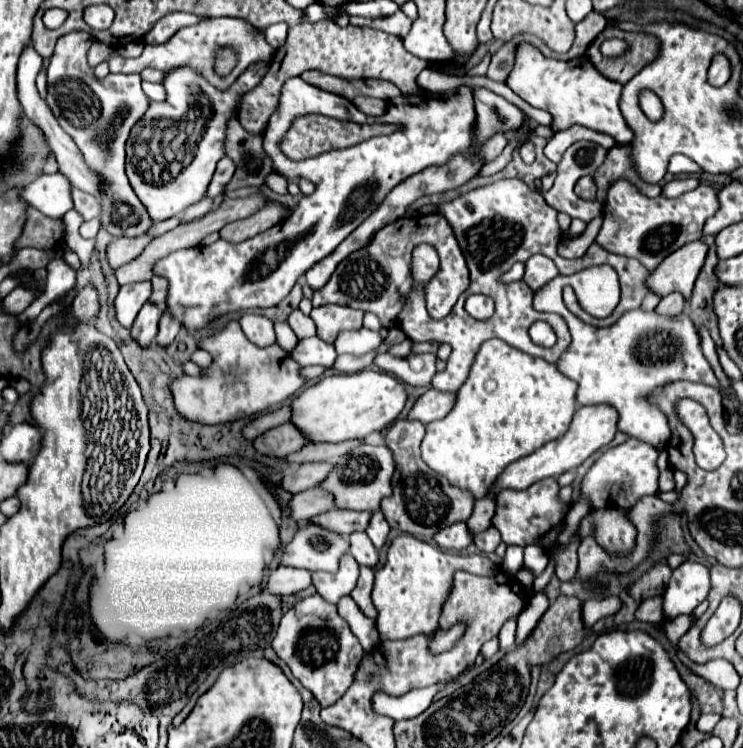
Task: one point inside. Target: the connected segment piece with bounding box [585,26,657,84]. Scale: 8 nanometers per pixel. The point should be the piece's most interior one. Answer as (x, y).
(640, 47)

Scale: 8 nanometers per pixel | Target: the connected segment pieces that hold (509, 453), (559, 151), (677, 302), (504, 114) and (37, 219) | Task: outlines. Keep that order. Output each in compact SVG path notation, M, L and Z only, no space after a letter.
M499 338L487 340L477 352L467 380L457 390L451 412L427 424L421 456L453 486L471 492L473 498L483 498L511 462L567 432L577 410L575 390L577 382L559 374L553 364L511 348Z
M571 126L563 132L557 132L551 140L547 142L544 148L545 156L552 162L558 164L562 159L563 152L577 140L591 140L591 142L597 142L601 144L603 148L611 148L615 144L615 140L611 136L605 136L601 132L595 132L595 130L589 130L589 128L583 128L583 126Z
M669 294L669 296L665 296L665 298L657 304L655 312L661 314L661 316L677 316L677 314L681 314L687 306L689 306L689 302L687 302L681 294Z
M473 88L473 98L477 110L477 126L475 126L477 142L487 140L493 132L517 130L523 124L523 112L503 96L487 88Z
M29 208L23 234L17 240L17 248L33 246L33 248L45 250L45 238L51 238L51 240L59 242L63 238L63 222L51 220L45 214L41 214L39 210Z

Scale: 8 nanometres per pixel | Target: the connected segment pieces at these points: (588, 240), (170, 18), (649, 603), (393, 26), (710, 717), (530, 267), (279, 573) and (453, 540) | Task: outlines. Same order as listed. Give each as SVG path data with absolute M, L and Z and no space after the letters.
M595 218L595 220L591 220L587 224L587 228L585 228L585 232L581 236L561 240L559 242L559 254L563 258L581 258L587 252L587 248L593 244L593 240L595 240L595 236L599 232L599 226L601 226L601 218Z
M189 12L167 14L155 24L155 28L143 38L143 42L145 44L161 44L167 38L171 38L177 30L181 30L185 26L191 26L191 24L199 24L203 20L207 20L207 18L205 16L195 16L195 14L189 14Z
M653 596L645 602L641 602L641 606L637 608L637 620L641 622L661 622L663 620L663 598L661 596Z
M401 10L395 12L393 16L387 16L387 18L369 19L360 16L351 16L349 19L349 24L353 26L374 28L388 34L399 36L399 38L405 38L409 34L412 23L412 20L409 20Z
M703 714L703 716L699 718L699 722L697 722L697 730L699 730L699 732L711 732L713 726L719 722L719 718L721 718L721 716L717 716L717 714Z
M531 256L525 262L525 276L523 276L523 280L527 282L527 286L531 290L539 290L543 284L553 280L557 274L559 272L557 272L557 268L555 268L551 258L547 258L547 256Z
M279 566L277 570L271 572L267 580L267 590L277 596L287 596L287 594L297 594L311 586L311 572L307 570L293 570L287 566Z
M457 522L453 526L443 528L439 534L435 534L433 542L443 550L465 550L473 542L473 536L469 534L463 522Z

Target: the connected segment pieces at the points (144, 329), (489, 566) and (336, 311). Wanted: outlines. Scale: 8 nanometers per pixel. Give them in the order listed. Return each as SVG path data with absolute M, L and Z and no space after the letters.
M149 302L141 308L135 324L131 326L131 338L141 346L141 348L147 348L155 334L157 334L157 324L159 324L159 318L161 318L161 310L157 306L151 306Z
M409 534L397 536L389 550L387 550L387 562L383 568L375 570L375 582L373 582L373 606L377 608L377 630L381 640L403 640L417 634L425 634L429 626L437 626L437 620L441 616L441 608L449 598L449 592L453 588L451 576L457 570L465 570L469 574L487 576L495 574L497 564L493 564L487 556L457 556L447 554L431 544L413 538Z
M325 304L313 308L311 318L317 326L317 336L329 344L335 342L339 332L359 330L363 326L363 310L353 310L349 306L337 306L337 304Z

